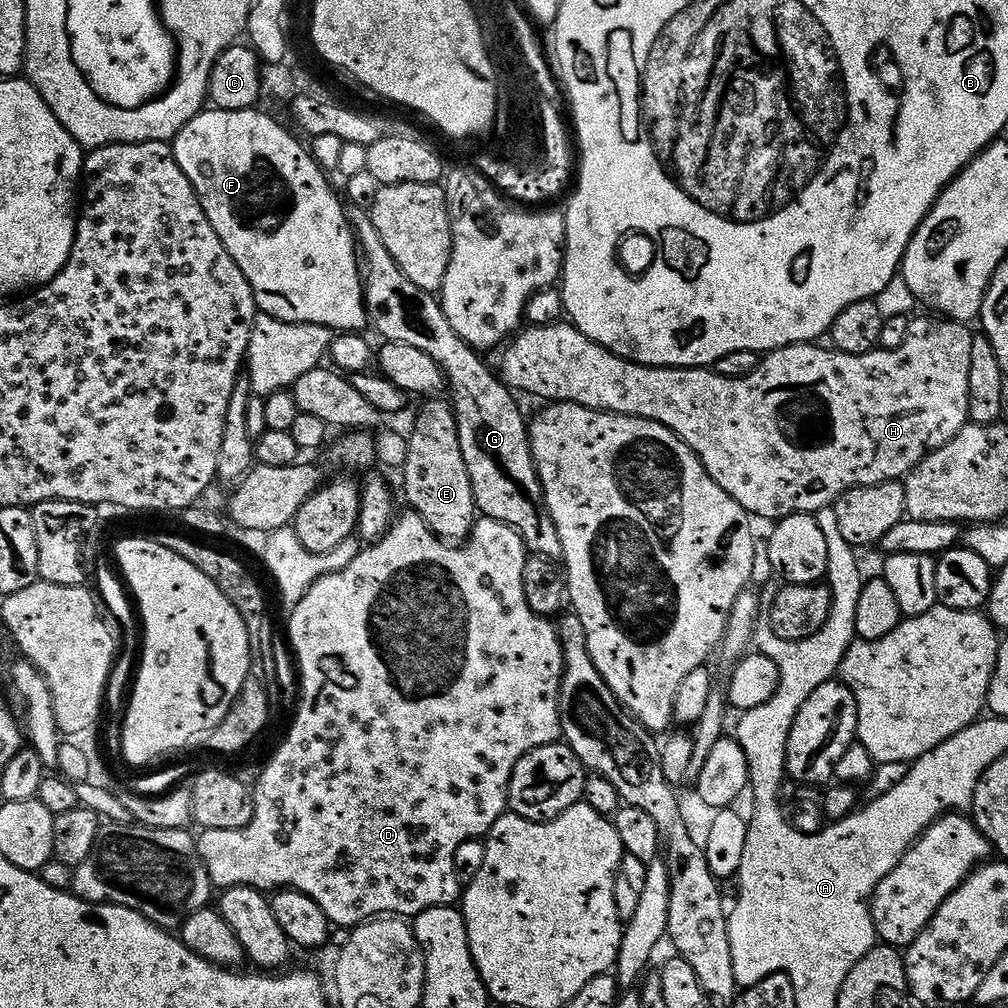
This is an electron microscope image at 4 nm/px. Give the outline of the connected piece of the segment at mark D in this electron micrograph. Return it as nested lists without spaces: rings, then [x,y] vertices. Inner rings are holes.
[[[404,510],[399,516],[400,513],[381,536],[356,551],[342,569],[322,573],[296,604],[291,605],[288,640],[300,667],[300,701],[296,704],[292,725],[268,765],[259,769],[257,782],[251,788],[254,814],[250,822],[238,830],[205,828],[199,833],[201,836],[195,837],[196,852],[217,889],[239,884],[261,890],[293,888],[314,898],[329,922],[341,924],[344,930],[381,914],[414,918],[430,906],[455,905],[462,896],[462,882],[454,874],[454,850],[458,850],[458,842],[483,837],[488,827],[506,811],[514,762],[534,746],[554,744],[561,739],[556,699],[564,659],[555,623],[549,617],[533,614],[522,594],[524,539],[510,526],[489,516],[477,515],[463,540],[449,542],[443,536],[434,535],[416,512]]]

